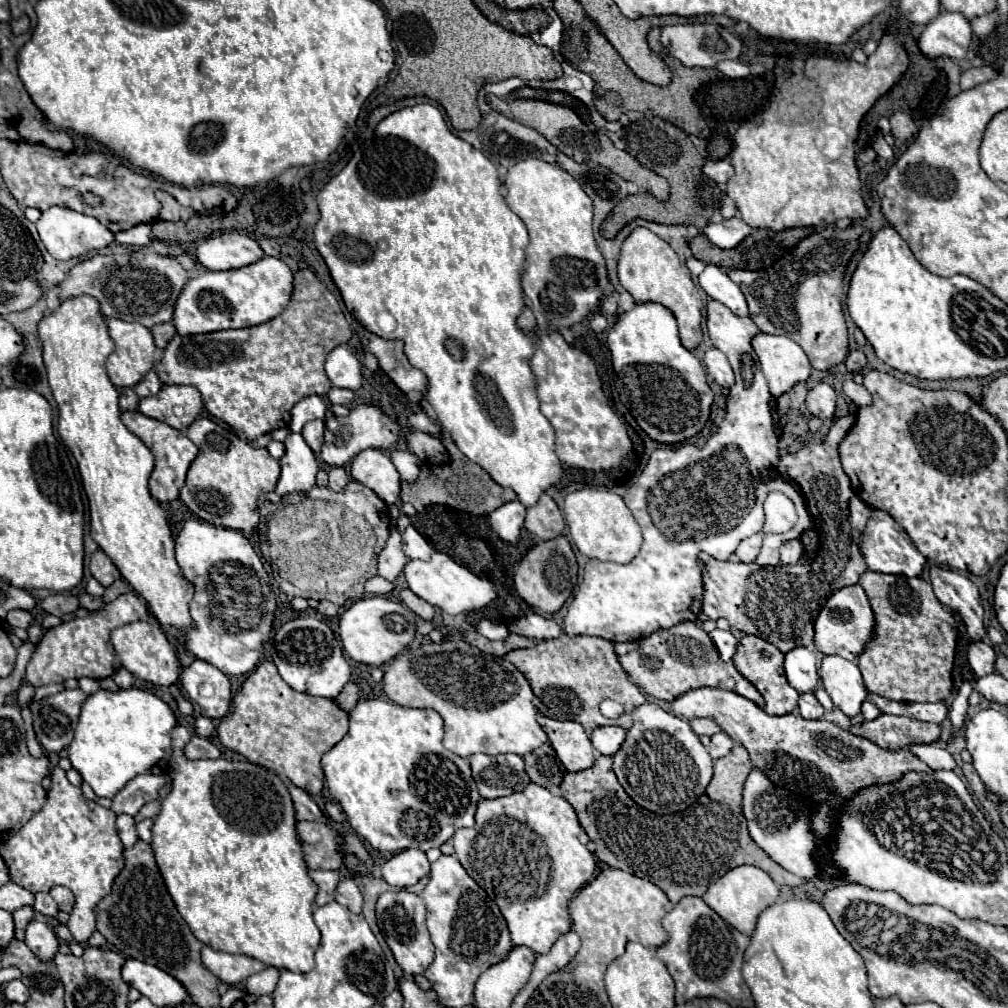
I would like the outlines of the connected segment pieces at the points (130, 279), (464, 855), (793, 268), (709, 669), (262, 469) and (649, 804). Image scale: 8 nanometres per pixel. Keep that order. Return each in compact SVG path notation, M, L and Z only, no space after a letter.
M135 251L131 255L95 255L77 263L61 281L59 299L77 295L93 295L101 303L105 317L137 321L145 327L171 321L171 311L179 291L187 283L189 273L171 257L161 257L153 251Z
M529 783L523 791L509 797L489 801L481 799L475 813L475 825L471 829L459 829L453 835L451 841L455 845L459 863L501 909L501 915L505 917L511 931L513 945L529 947L535 953L547 953L555 939L571 929L567 911L569 899L595 877L597 867L593 853L579 841L581 831L583 829L575 809L563 797L557 797L551 791Z
M849 225L845 229L825 227L815 229L809 237L787 255L781 273L775 269L765 271L765 277L757 277L755 271L731 269L727 275L741 287L747 297L749 313L755 325L763 333L783 335L801 345L805 355L811 359L813 369L831 369L847 357L847 325L843 317L843 275L851 257L859 249L859 237L863 225Z
M683 621L683 623L673 625L671 629L655 631L653 635L645 637L641 641L637 651L621 655L619 663L625 669L625 673L633 679L633 683L639 685L643 693L647 693L655 699L673 701L691 689L717 687L717 689L733 691L745 699L753 701L759 707L765 705L759 691L735 669L735 665L719 659L719 653L715 649L711 637L701 627L697 627L695 621Z
M205 417L195 419L187 427L187 437L199 447L199 453L187 471L185 487L191 497L181 497L181 501L211 525L245 533L255 529L259 525L260 495L275 489L281 471L279 461L273 459L267 449L251 447L229 429L223 429Z
M643 703L633 711L633 725L627 731L627 739L623 747L613 755L613 771L627 795L635 799L635 803L649 811L669 815L687 809L691 803L695 803L695 799L699 799L699 795L703 795L713 775L713 759L699 737L691 731L687 721L663 711L657 703Z

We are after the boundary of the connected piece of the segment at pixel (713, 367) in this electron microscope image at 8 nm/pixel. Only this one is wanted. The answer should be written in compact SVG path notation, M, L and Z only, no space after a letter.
M711 347L711 349L705 353L705 357L703 357L703 365L705 365L707 373L713 377L713 381L715 381L717 385L721 385L721 387L731 387L731 385L735 383L733 369L731 369L727 357L725 357L719 349Z

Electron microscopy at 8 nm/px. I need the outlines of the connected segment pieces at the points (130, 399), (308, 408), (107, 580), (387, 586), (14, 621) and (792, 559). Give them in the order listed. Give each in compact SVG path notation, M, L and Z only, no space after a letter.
M119 389L119 407L121 411L137 411L137 403L139 403L139 397L135 395L133 389Z
M311 395L307 399L301 399L293 409L291 409L291 423L289 429L299 433L307 421L313 419L325 419L327 415L327 403L319 395Z
M97 549L97 551L93 553L91 563L89 563L89 571L91 571L91 575L93 575L103 587L109 587L113 581L121 579L119 569L111 563L111 559L109 559L101 549Z
M377 575L377 577L373 577L365 583L365 591L371 593L371 595L387 595L387 593L393 591L393 583Z
M9 611L7 613L7 623L11 625L11 627L23 627L23 629L27 629L29 625L31 625L31 621L33 621L33 617L31 617L31 613L29 611Z
M785 541L779 549L781 553L781 563L785 565L795 565L803 556L803 543L801 541Z

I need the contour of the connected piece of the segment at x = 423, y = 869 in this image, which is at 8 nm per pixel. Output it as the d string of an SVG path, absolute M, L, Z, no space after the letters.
M405 849L397 855L393 855L383 867L381 867L383 879L397 889L405 889L415 885L421 877L429 873L429 861L423 851L419 849Z

